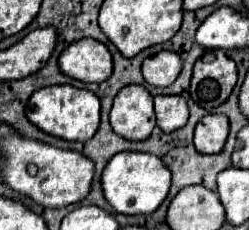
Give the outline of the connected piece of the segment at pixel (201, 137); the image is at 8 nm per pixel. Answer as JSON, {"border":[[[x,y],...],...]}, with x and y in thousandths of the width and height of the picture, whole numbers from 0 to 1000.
{"border":[[[892,496],[819,504],[779,565],[779,635],[803,670],[867,670],[900,643],[916,591],[916,513]]]}

